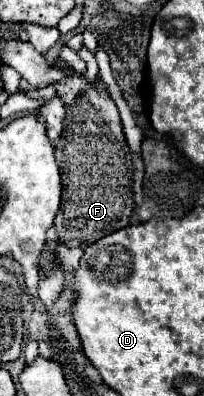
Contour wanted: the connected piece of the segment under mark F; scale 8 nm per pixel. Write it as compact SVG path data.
M61 58L53 62L53 68L65 68L65 72L69 72L65 80L53 84L67 110L65 128L55 142L55 158L61 172L63 194L53 226L59 242L69 248L79 248L131 224L135 166L123 134L119 110L101 76L97 76L95 82L89 82L85 74L75 72Z

